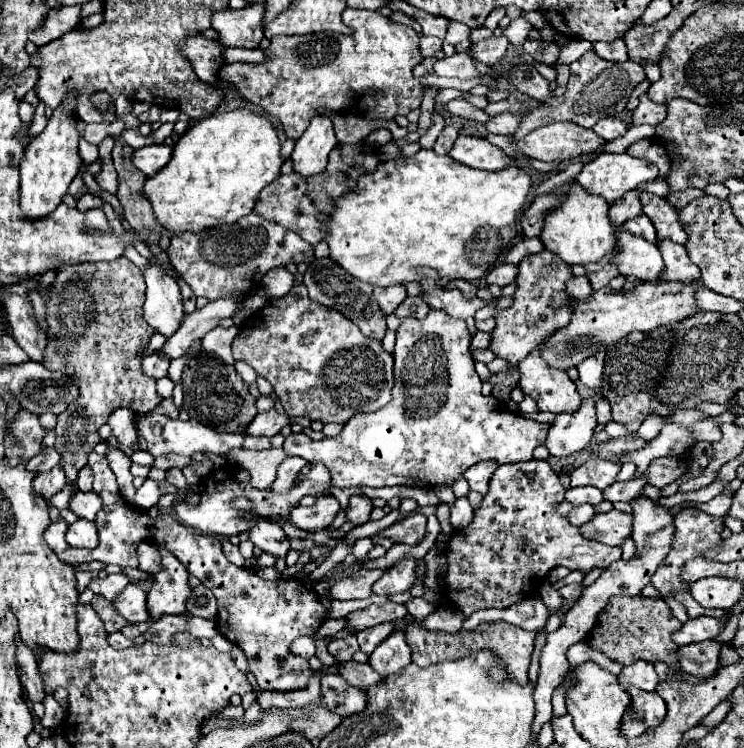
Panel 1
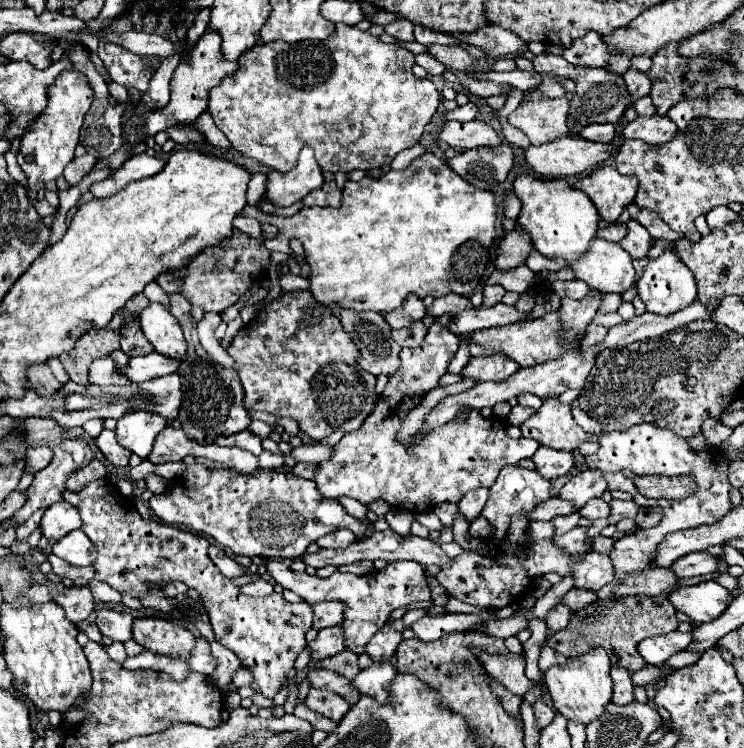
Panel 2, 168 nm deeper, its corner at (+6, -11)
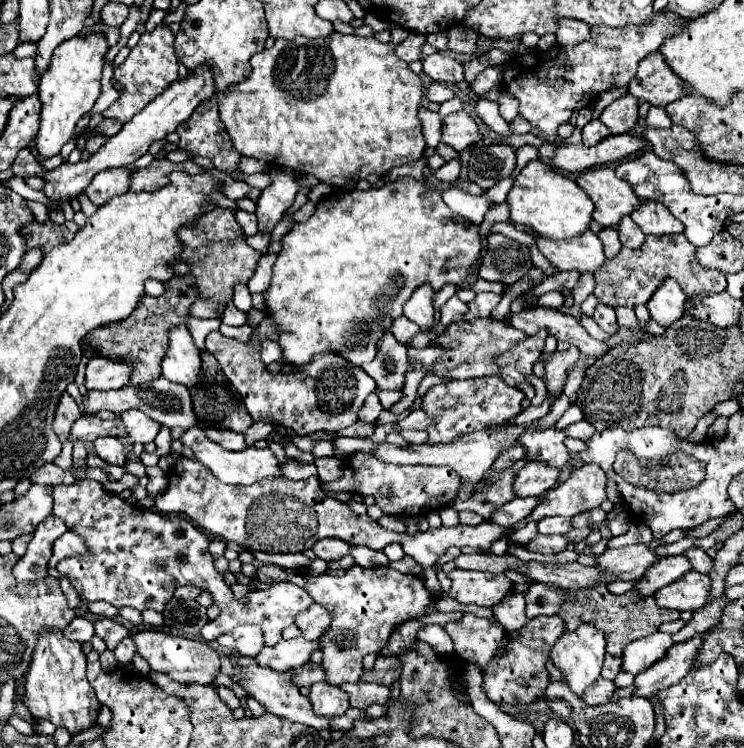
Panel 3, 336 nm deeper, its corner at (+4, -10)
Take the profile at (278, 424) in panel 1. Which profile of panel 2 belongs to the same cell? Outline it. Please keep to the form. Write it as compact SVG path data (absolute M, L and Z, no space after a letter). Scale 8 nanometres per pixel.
M249 430L231 434L231 436L219 436L215 442L221 444L221 446L237 446L237 448L249 450L249 452L255 454L255 456L259 456L259 454L263 452L263 448L261 448L261 438L255 436L255 434L251 434Z

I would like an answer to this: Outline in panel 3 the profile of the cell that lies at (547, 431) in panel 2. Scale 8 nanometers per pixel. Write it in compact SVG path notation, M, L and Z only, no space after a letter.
M551 425L547 429L527 429L519 437L519 443L527 447L527 455L525 455L527 459L547 461L547 463L555 463L555 467L561 467L569 459L567 447L561 447L561 443L565 445L565 439L567 439L565 429L557 429L555 425Z

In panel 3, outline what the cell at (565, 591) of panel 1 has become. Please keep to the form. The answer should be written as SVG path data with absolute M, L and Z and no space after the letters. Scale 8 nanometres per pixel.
M559 615L535 617L529 623L525 623L521 629L505 633L483 677L483 685L489 699L493 699L495 703L509 701L509 703L523 703L523 705L529 705L535 699L539 699L541 691L549 683L549 673L545 669L549 649L563 633L565 633L565 621Z

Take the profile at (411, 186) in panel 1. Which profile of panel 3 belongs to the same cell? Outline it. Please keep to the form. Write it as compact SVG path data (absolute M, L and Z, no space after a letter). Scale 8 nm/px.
M401 177L395 183L383 185L383 187L369 187L365 191L355 189L355 191L345 191L345 193L333 193L331 197L323 199L321 203L317 203L313 215L309 217L309 221L293 225L291 231L283 237L283 249L277 257L277 263L273 265L273 279L271 279L271 287L265 291L265 301L267 301L267 309L269 313L275 317L275 323L279 325L279 345L283 349L283 359L291 365L303 365L307 361L311 361L311 355L319 353L319 351L339 351L345 359L351 359L351 363L365 363L371 361L377 353L377 341L381 339L383 331L387 331L391 327L391 323L401 315L401 307L403 303L411 297L411 293L423 285L429 283L435 291L441 291L443 285L453 283L457 287L461 287L467 277L471 275L471 269L477 265L479 261L479 253L481 253L481 235L479 235L479 227L471 221L467 221L461 215L455 215L441 199L441 191L425 185L423 179L415 179L415 177Z

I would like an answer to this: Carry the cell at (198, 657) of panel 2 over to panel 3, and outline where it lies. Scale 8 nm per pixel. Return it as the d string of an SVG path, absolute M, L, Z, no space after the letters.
M221 655L221 673L229 675L231 679L235 679L251 697L255 697L259 703L263 703L267 707L267 713L271 715L279 715L285 719L293 719L297 723L315 727L315 729L329 729L329 721L315 715L311 709L311 703L307 697L299 695L299 689L293 683L293 671L273 671L271 667L263 667L259 665L253 657L243 657L243 655Z

